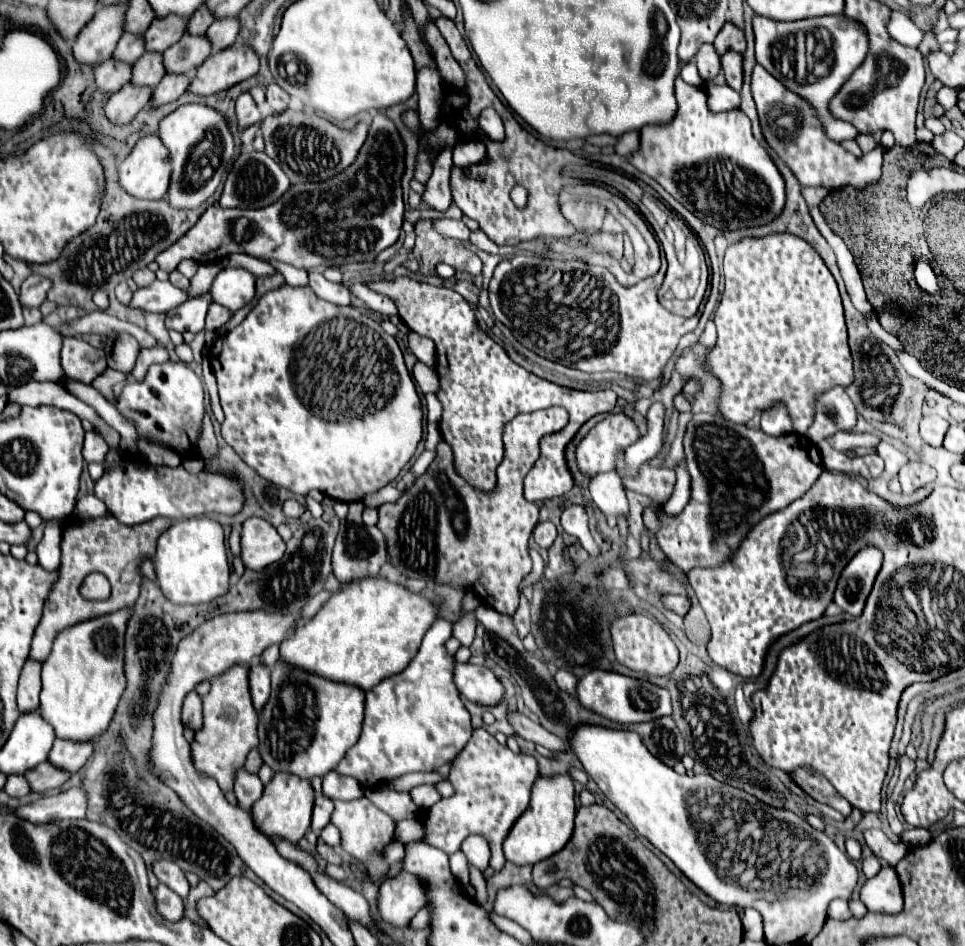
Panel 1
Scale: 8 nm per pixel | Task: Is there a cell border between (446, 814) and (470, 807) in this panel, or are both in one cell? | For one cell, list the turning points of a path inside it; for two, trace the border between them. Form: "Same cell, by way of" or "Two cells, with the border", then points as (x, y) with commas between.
Same cell, by way of (459, 808)

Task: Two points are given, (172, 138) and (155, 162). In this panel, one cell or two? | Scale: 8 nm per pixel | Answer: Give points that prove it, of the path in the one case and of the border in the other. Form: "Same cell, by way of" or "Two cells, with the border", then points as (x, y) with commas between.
Two cells, with the border (157, 134), (165, 145), (166, 151), (168, 151), (166, 161), (171, 171), (168, 192), (164, 199)

